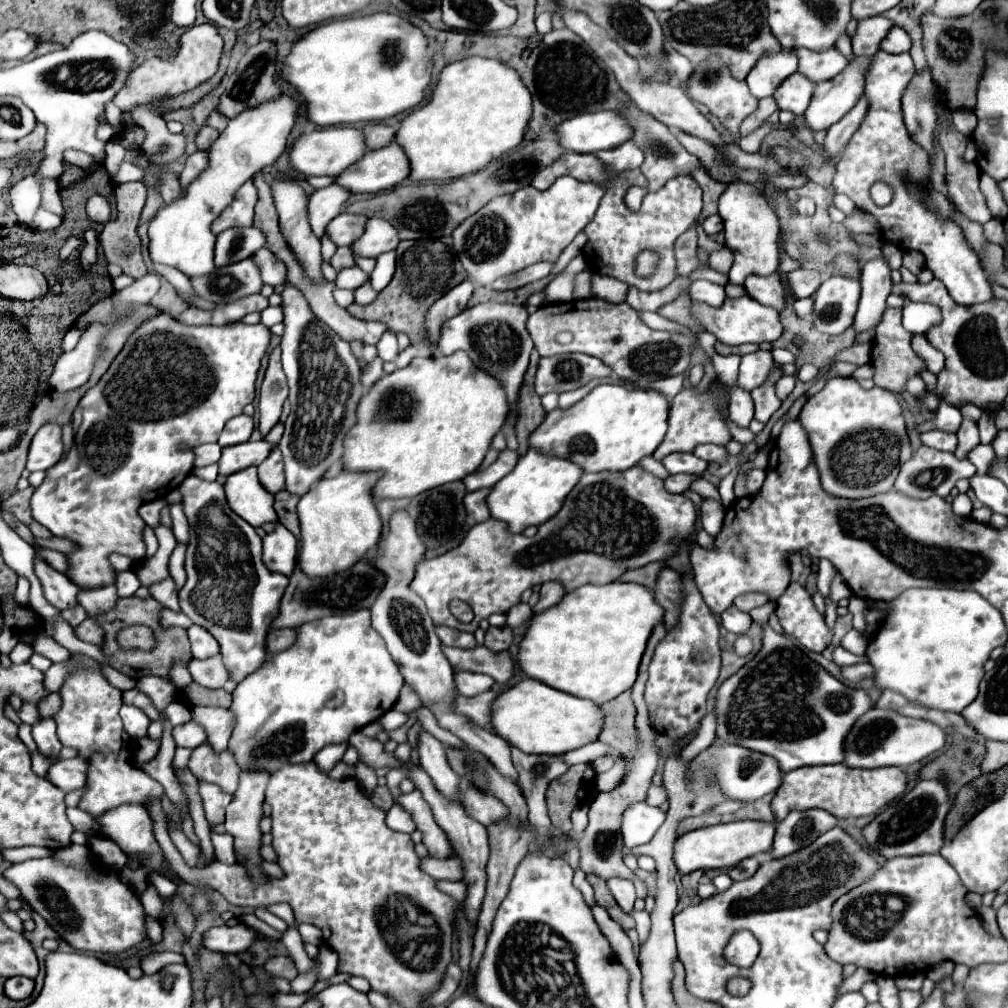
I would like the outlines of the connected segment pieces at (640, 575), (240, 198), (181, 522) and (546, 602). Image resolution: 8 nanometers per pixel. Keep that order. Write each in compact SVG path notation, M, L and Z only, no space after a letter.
M648 563L648 565L644 565L644 567L640 567L640 569L632 569L632 571L626 571L622 577L620 577L620 581L622 583L628 583L628 581L632 581L632 583L638 583L638 585L644 585L644 587L648 587L648 589L654 589L654 581L656 581L656 575L658 575L658 571L664 567L664 563Z
M246 181L240 191L236 193L232 207L226 209L212 225L212 231L218 235L230 227L248 227L248 219L254 217L254 205L258 201L258 193L256 187L252 185L252 181Z
M170 503L170 517L172 517L172 531L174 531L174 537L182 543L188 541L188 523L186 523L186 517L184 517L184 511L180 505L174 505Z
M548 581L548 583L542 583L540 587L540 601L538 605L534 607L534 613L540 613L556 603L560 603L560 599L564 597L564 585L560 581Z

